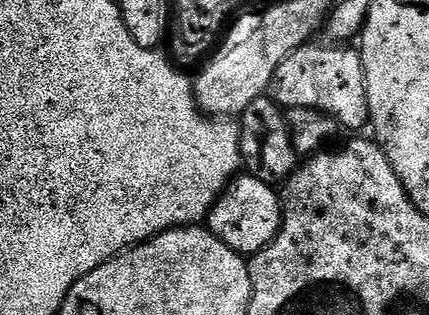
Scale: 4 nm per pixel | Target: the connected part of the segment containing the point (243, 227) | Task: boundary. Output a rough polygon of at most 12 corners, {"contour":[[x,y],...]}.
{"contour":[[228,181],[207,227],[246,258],[281,229],[274,185]]}

